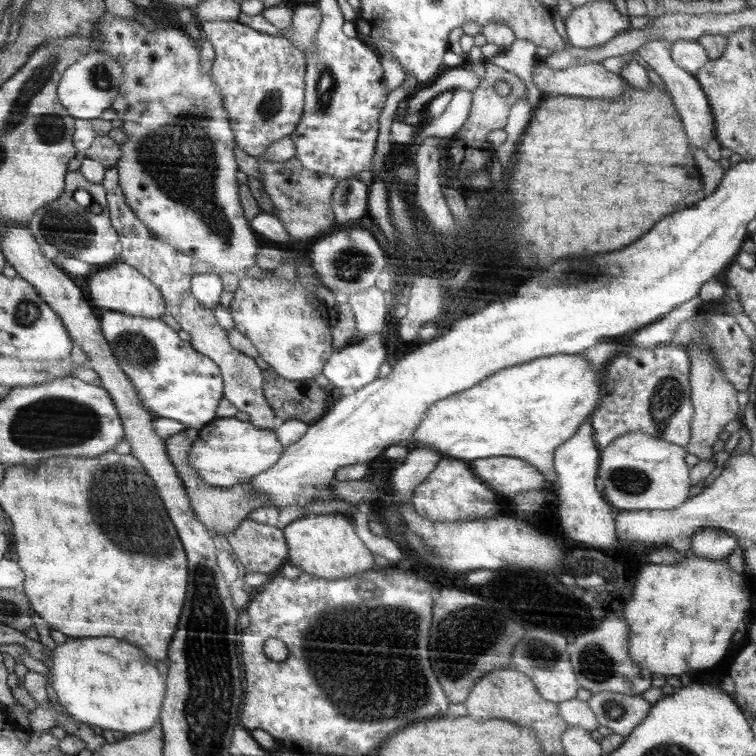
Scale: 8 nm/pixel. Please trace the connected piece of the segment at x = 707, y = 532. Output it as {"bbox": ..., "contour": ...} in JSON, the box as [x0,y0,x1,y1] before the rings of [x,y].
{"bbox":[691,527,740,560],"contour":[[[704,527],[691,536],[692,553],[714,560],[727,559],[740,544],[729,530]]]}

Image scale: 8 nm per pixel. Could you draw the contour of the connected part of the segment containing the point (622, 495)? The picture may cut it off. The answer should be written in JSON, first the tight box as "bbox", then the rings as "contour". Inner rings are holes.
{"bbox":[601,432,690,511],"contour":[[[627,432],[601,452],[603,495],[622,511],[673,511],[690,494],[690,467],[684,461],[688,450],[645,432]]]}

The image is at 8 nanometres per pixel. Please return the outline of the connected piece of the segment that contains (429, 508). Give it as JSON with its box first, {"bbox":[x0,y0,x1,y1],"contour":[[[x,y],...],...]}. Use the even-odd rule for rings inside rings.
{"bbox":[409,458,496,522],"contour":[[[442,458],[435,468],[414,490],[409,502],[415,511],[430,522],[458,522],[459,520],[474,520],[490,518],[496,512],[496,494],[486,486],[485,481],[474,476],[470,466],[462,460]]]}

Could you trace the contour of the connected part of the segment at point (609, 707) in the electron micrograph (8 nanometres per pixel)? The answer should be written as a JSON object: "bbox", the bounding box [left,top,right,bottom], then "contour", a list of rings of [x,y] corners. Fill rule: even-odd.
{"bbox":[587,692,652,737],"contour":[[[618,692],[592,694],[587,703],[602,726],[607,726],[625,737],[648,716],[652,705],[644,695]]]}

